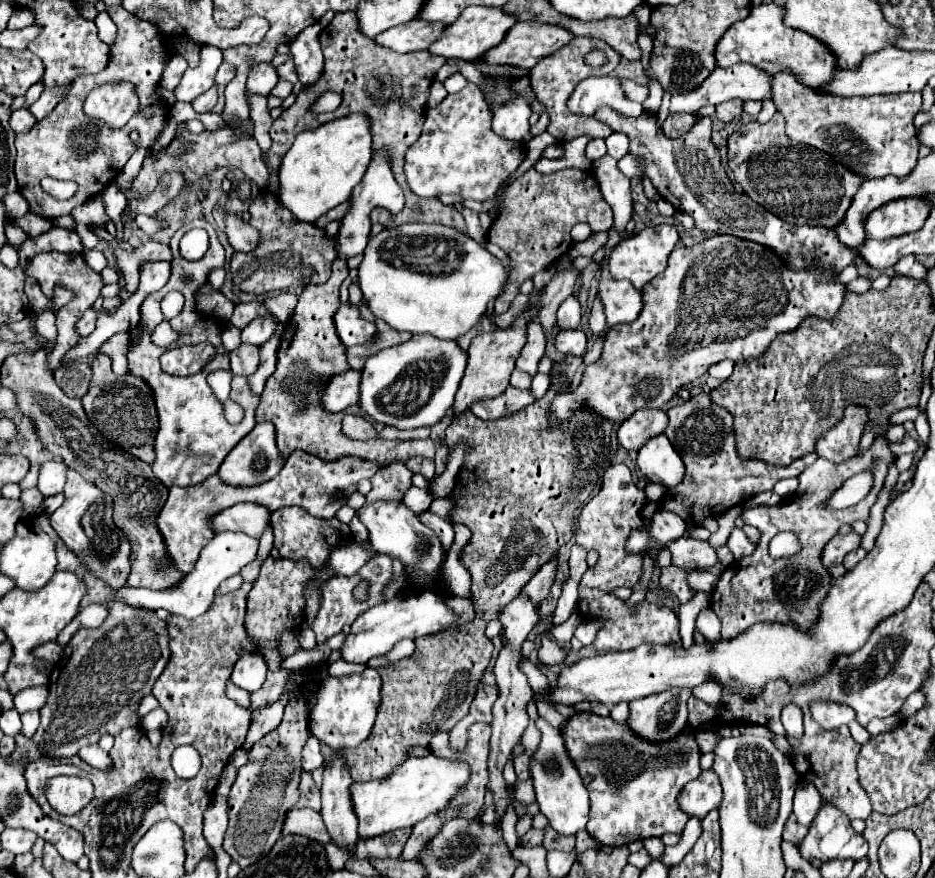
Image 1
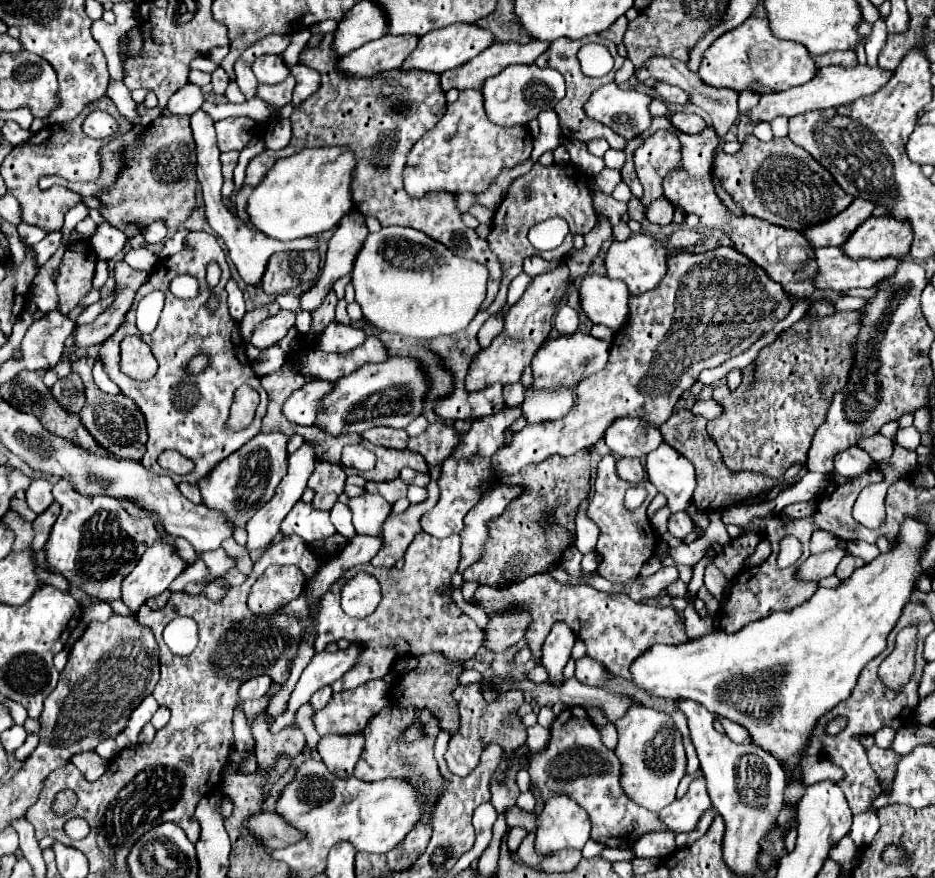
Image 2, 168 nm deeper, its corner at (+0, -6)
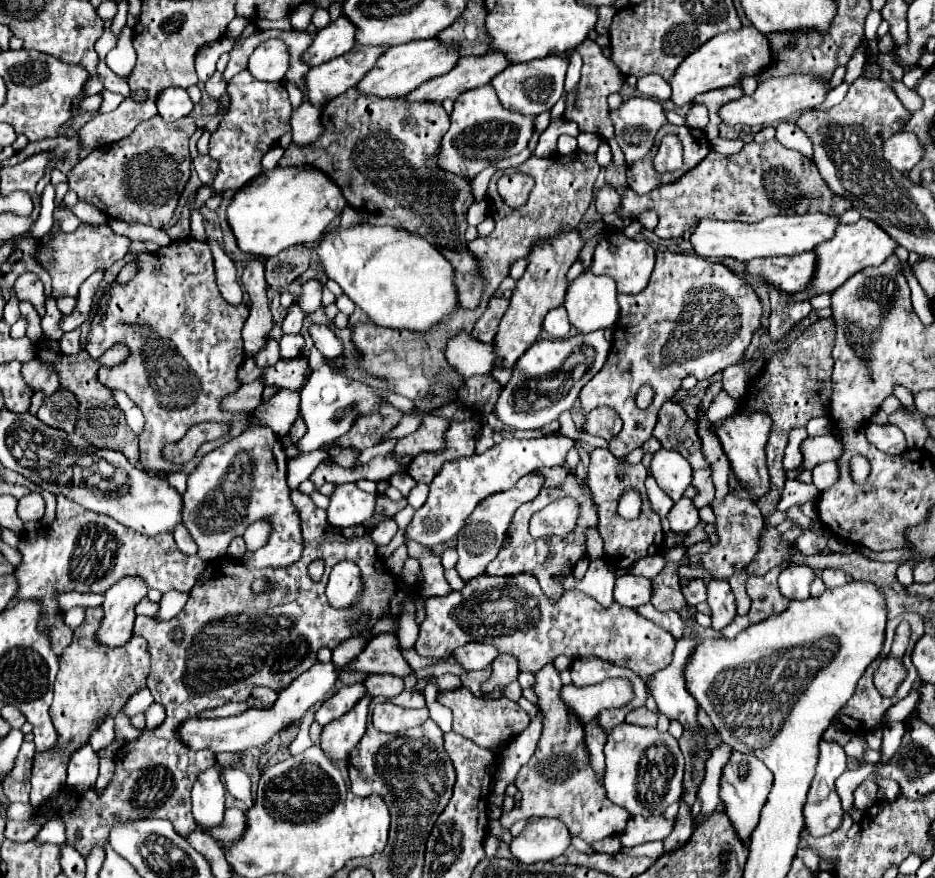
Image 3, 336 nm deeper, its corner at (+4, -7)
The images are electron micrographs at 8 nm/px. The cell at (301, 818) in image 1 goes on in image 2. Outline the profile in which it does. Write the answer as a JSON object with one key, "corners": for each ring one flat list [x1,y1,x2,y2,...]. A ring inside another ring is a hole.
{"corners":[[259,813,247,823,253,837,257,837,269,849,281,849,303,839,303,833,293,825,287,825,277,813]]}

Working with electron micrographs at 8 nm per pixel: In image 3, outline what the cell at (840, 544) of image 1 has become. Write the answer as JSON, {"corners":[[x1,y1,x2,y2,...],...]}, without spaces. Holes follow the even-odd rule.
{"corners":[[789,566,779,574,779,590,789,600,807,600,809,584,817,576,809,566]]}

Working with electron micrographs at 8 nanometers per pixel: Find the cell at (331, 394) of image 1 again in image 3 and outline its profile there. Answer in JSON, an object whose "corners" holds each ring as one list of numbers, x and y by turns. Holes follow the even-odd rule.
{"corners":[[279,390,269,402,261,402,251,412,249,426,269,426,279,438,287,436,299,416,299,390]]}

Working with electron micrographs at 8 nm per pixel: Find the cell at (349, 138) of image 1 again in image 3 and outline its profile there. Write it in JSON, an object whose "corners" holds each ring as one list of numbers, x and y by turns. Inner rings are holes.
{"corners":[[275,168,243,186,227,206,227,222,241,252,271,258,293,244,317,242,341,214,345,198,335,182,315,168]]}

